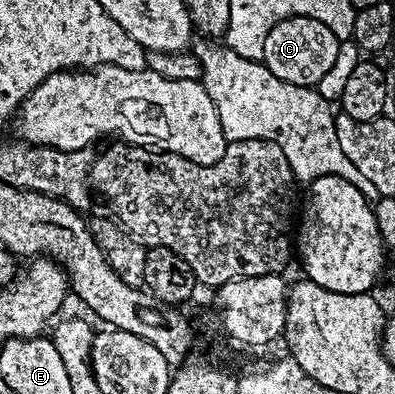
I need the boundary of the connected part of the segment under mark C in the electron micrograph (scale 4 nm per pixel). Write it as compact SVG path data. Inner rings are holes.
M305 16L286 18L265 36L261 61L269 68L269 72L273 72L273 76L277 76L277 80L315 88L335 66L335 46L337 39L325 24L321 24L321 20Z

